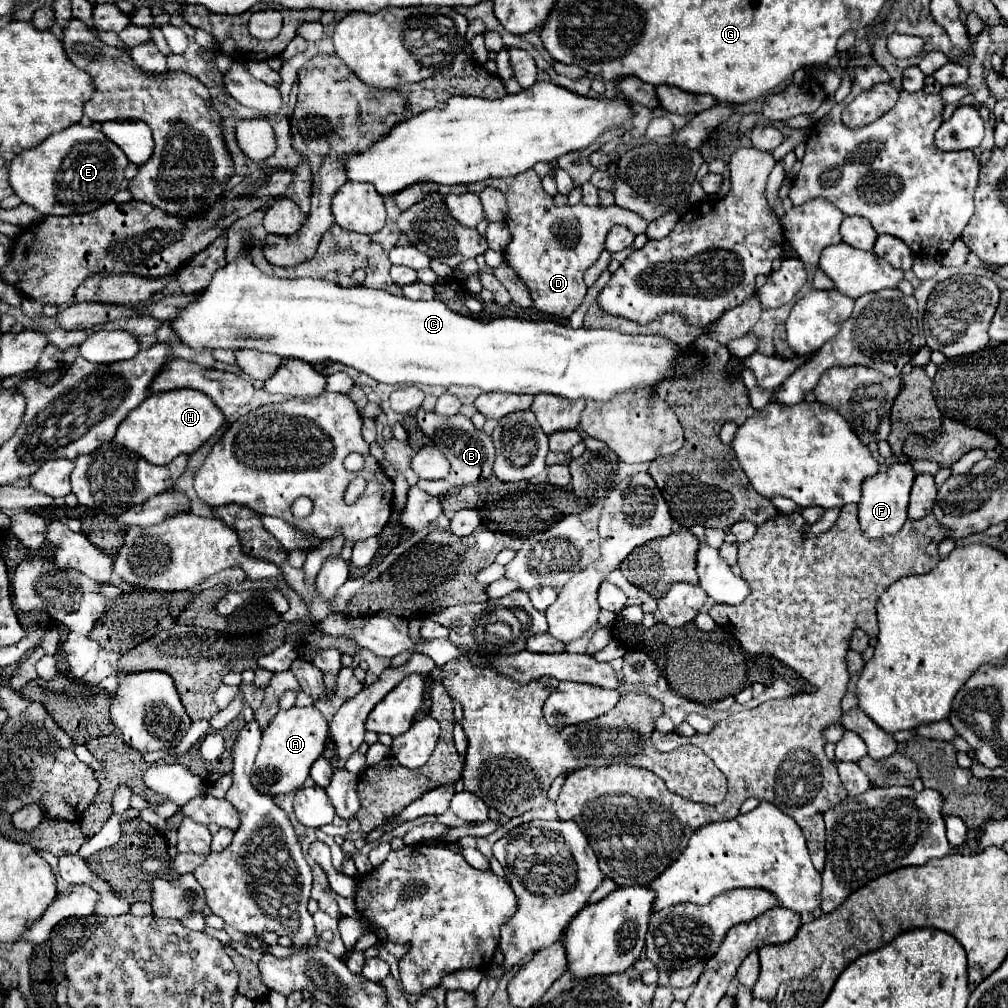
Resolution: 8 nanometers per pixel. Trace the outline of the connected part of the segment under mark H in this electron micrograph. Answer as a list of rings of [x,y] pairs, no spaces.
[[[197,390],[161,392],[161,396],[147,396],[129,416],[119,424],[115,442],[137,452],[151,464],[169,464],[179,454],[193,454],[201,448],[221,426],[225,416],[219,406]]]

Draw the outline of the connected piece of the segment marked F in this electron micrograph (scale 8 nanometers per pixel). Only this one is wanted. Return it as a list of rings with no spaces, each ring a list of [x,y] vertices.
[[[909,460],[905,464],[895,462],[885,472],[879,472],[879,474],[871,476],[869,480],[865,480],[863,496],[861,496],[861,504],[859,504],[859,522],[861,522],[861,530],[865,536],[881,538],[881,536],[897,534],[901,530],[901,526],[907,520],[909,490],[911,490],[915,476],[917,476],[917,472],[913,470],[911,460]]]

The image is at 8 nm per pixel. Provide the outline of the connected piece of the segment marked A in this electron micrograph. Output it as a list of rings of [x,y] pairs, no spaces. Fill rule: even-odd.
[[[293,706],[289,710],[279,710],[263,730],[261,748],[253,766],[255,788],[269,796],[297,792],[309,776],[313,762],[323,754],[327,732],[327,720],[315,706]]]

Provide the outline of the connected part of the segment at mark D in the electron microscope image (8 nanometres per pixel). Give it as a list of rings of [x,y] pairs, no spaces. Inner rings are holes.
[[[533,169],[523,172],[521,176],[509,176],[509,180],[483,180],[469,184],[467,192],[479,194],[487,186],[503,192],[509,206],[505,222],[511,232],[511,242],[505,248],[503,258],[529,288],[533,306],[543,314],[569,318],[581,306],[587,294],[583,274],[605,250],[605,238],[611,226],[619,222],[635,234],[643,234],[647,228],[643,218],[615,204],[607,208],[585,204],[555,206],[553,196],[543,190],[541,180]]]

